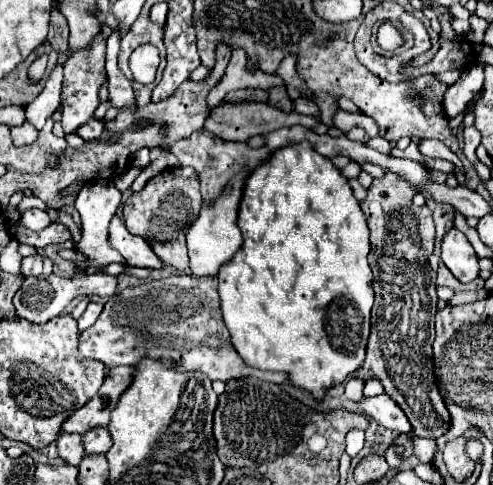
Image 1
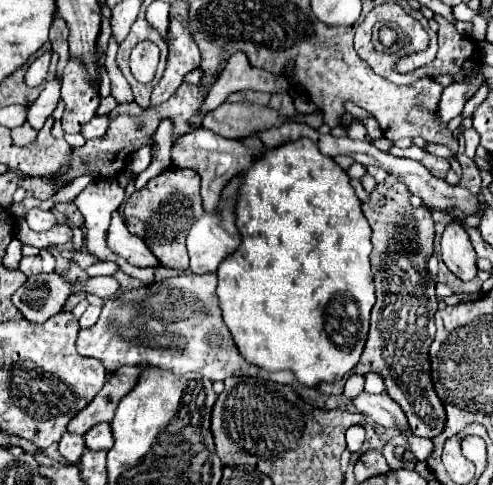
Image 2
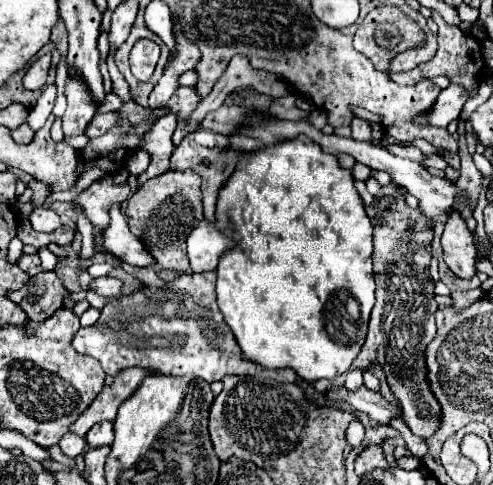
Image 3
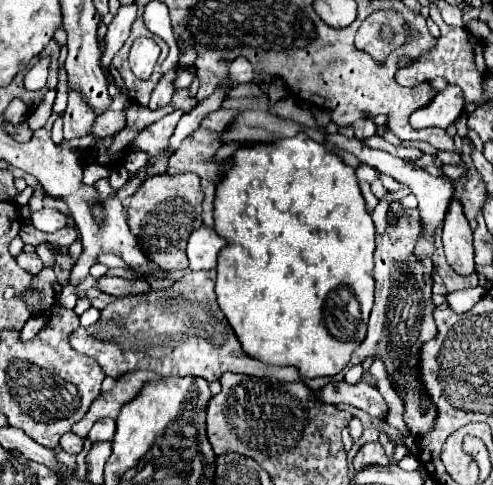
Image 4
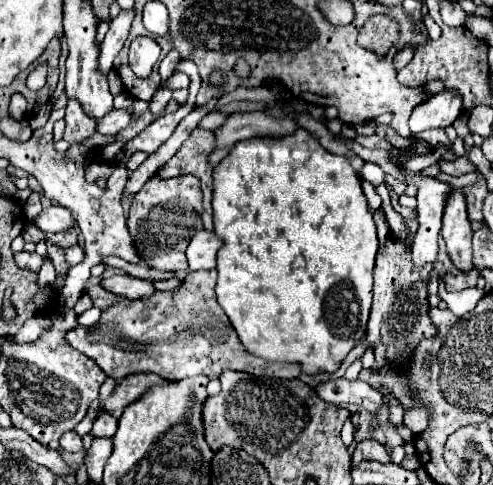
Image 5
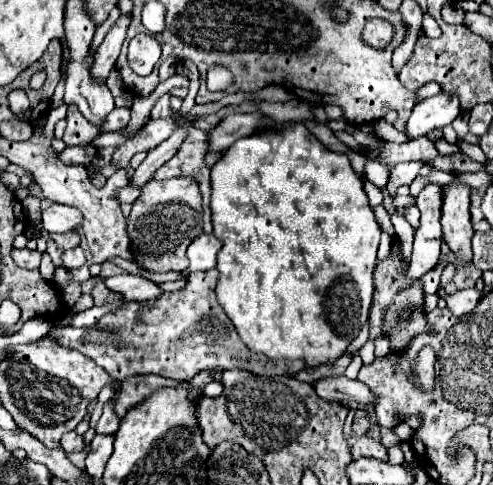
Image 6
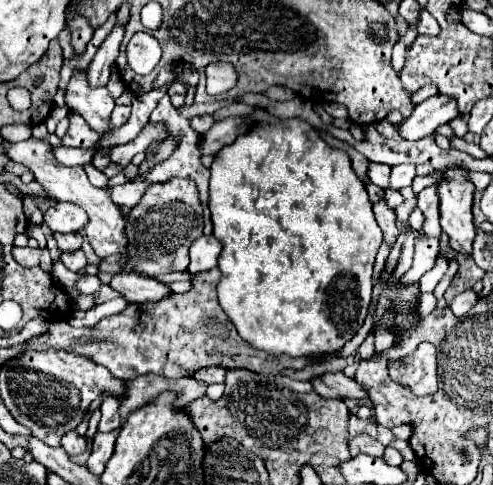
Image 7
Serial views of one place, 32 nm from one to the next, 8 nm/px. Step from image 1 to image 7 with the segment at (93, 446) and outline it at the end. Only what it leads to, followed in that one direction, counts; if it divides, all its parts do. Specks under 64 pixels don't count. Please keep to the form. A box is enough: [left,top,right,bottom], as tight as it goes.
[98,396,122,432]

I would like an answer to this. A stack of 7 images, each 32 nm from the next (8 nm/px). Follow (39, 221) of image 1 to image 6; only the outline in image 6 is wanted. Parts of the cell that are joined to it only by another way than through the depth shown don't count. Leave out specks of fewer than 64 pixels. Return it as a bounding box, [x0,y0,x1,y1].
[42,204,80,232]

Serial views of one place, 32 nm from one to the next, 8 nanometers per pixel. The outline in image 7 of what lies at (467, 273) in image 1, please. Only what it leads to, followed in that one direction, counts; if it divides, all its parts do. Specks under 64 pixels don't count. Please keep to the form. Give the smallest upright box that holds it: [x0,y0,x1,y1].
[438,168,476,256]

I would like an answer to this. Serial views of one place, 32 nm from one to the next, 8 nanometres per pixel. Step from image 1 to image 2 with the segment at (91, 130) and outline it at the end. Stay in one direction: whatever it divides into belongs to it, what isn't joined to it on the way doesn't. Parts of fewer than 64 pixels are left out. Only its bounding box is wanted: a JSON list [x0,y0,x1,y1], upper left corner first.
[80,116,110,140]

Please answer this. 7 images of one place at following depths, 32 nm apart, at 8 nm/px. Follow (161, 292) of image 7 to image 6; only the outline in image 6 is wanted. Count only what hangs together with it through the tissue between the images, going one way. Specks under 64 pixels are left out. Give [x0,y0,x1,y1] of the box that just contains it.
[104,272,162,300]

